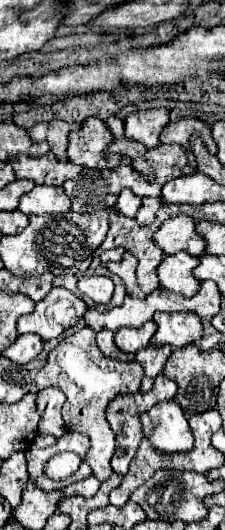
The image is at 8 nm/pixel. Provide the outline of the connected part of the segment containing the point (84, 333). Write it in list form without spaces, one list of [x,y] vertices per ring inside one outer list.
[[[88,326],[78,330],[72,336],[66,336],[50,354],[46,366],[36,374],[36,386],[48,388],[56,386],[66,394],[66,404],[62,408],[64,426],[70,432],[82,432],[90,438],[92,446],[84,458],[84,462],[92,468],[94,476],[104,482],[104,478],[110,478],[112,466],[110,458],[116,452],[116,440],[114,432],[106,420],[106,406],[108,402],[118,394],[130,394],[140,390],[140,380],[144,376],[142,366],[136,360],[112,360],[106,358],[98,346],[96,346],[96,332]]]

